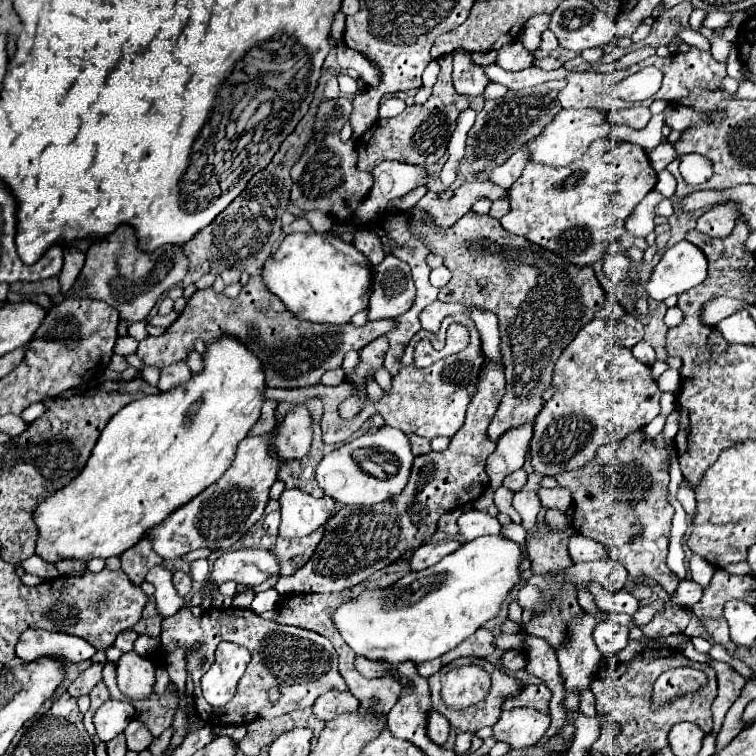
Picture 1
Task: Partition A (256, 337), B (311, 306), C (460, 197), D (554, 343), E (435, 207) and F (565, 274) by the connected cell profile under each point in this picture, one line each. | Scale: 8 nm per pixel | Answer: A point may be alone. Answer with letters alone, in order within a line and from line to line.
A
B
C E
D F

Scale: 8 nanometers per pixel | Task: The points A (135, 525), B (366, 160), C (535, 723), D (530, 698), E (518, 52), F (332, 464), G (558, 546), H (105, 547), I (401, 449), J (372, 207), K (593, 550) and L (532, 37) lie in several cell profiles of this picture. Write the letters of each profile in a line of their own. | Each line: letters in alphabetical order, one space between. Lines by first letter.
A H
B
C
D
E
F I
G
J
K
L

